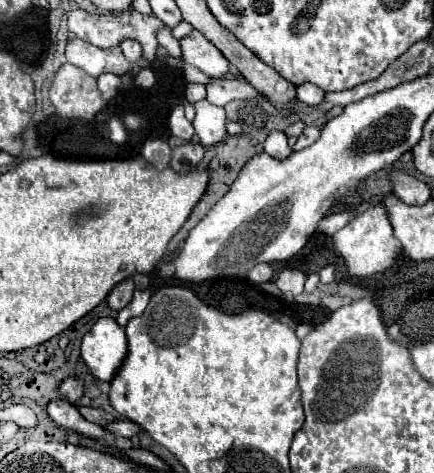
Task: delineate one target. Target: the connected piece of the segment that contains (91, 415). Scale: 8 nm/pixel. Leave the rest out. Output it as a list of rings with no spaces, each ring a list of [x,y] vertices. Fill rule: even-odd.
[[[79,407],[79,411],[81,411],[81,415],[83,415],[87,421],[91,421],[91,423],[97,423],[97,425],[101,425],[101,427],[105,427],[109,421],[111,421],[111,423],[113,423],[113,421],[117,421],[113,413],[107,413],[107,411],[103,411],[103,409]]]

